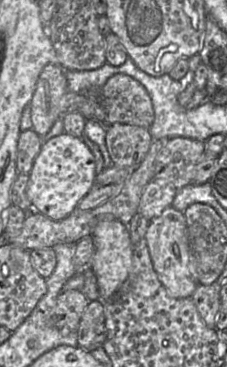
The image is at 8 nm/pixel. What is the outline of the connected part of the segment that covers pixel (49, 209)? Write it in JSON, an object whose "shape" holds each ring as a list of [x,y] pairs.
{"shape":[[[62,133],[45,141],[30,171],[26,194],[32,209],[52,220],[62,220],[75,211],[96,177],[95,158],[79,137]]]}

